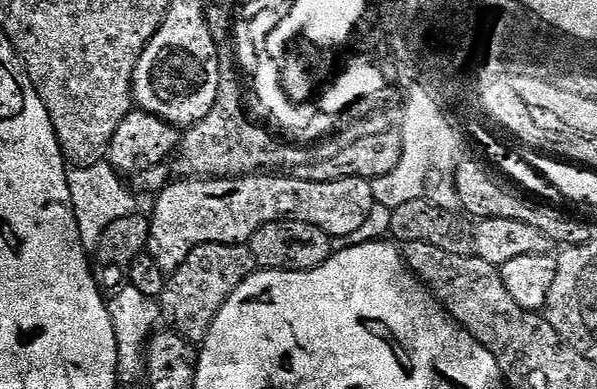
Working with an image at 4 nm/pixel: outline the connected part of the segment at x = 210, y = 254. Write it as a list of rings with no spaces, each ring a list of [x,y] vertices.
[[[201,244],[196,246],[190,251],[188,258],[184,258],[181,266],[175,272],[169,273],[166,288],[160,297],[162,320],[170,323],[167,324],[169,331],[184,337],[189,344],[201,345],[210,332],[212,322],[216,322],[224,302],[228,302],[228,298],[232,298],[232,294],[236,294],[238,287],[249,276],[253,276],[255,271],[254,255],[246,244]]]

